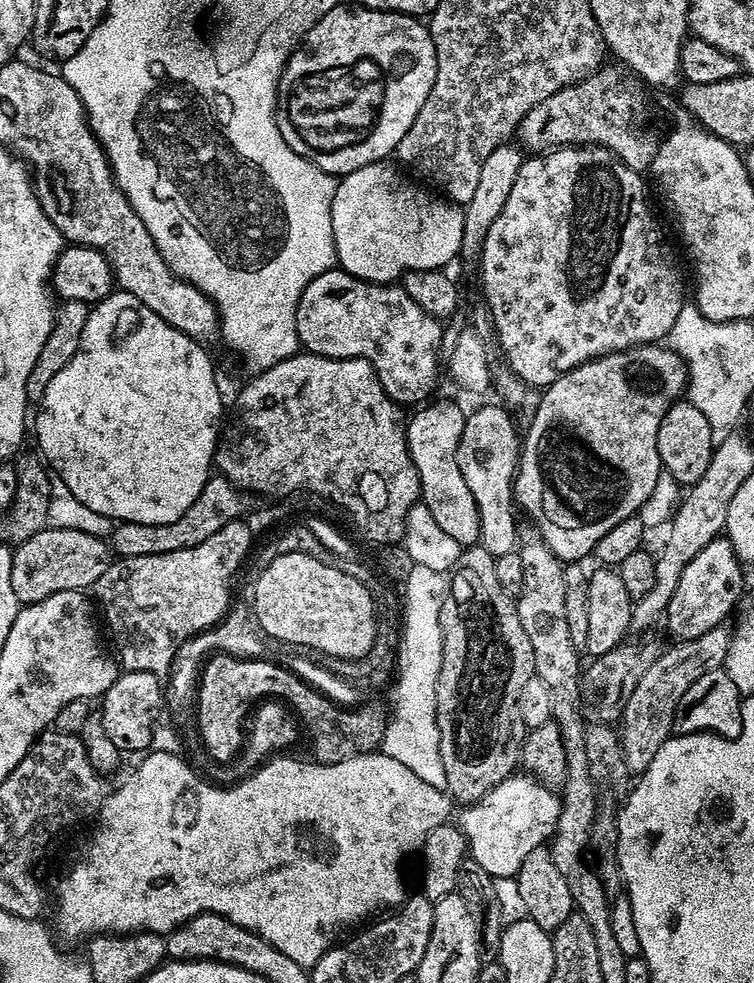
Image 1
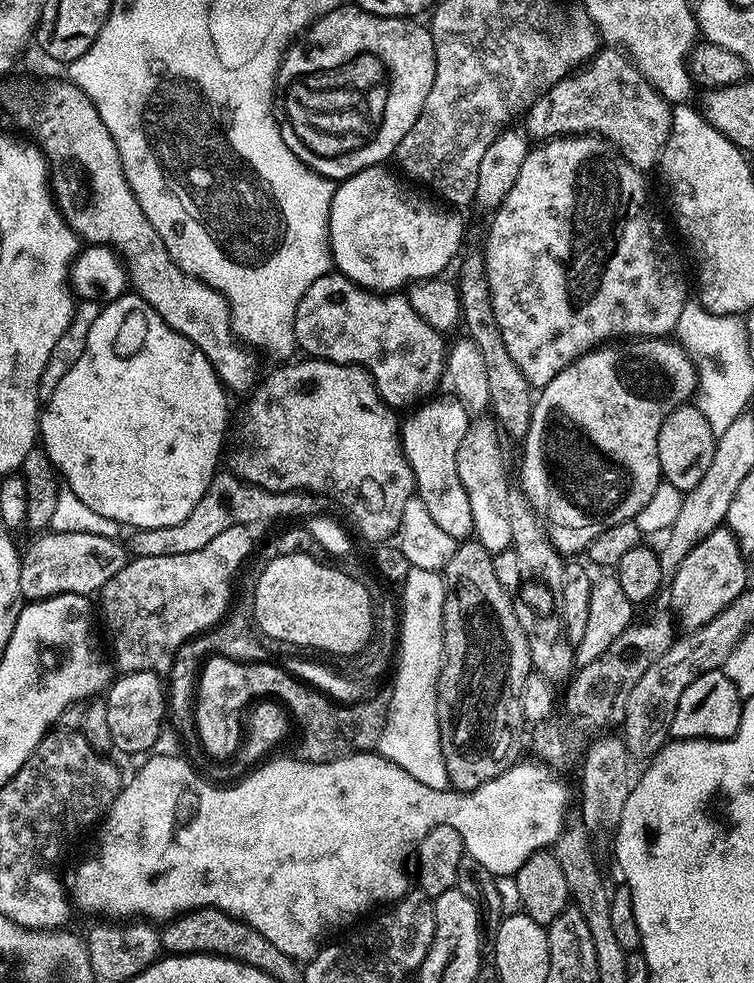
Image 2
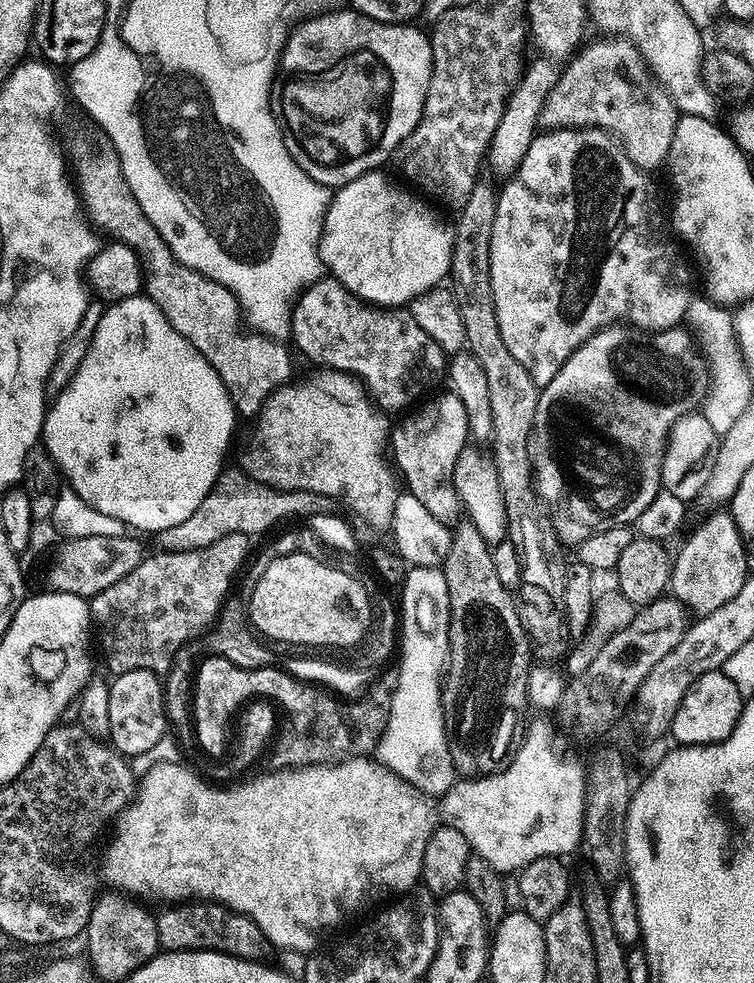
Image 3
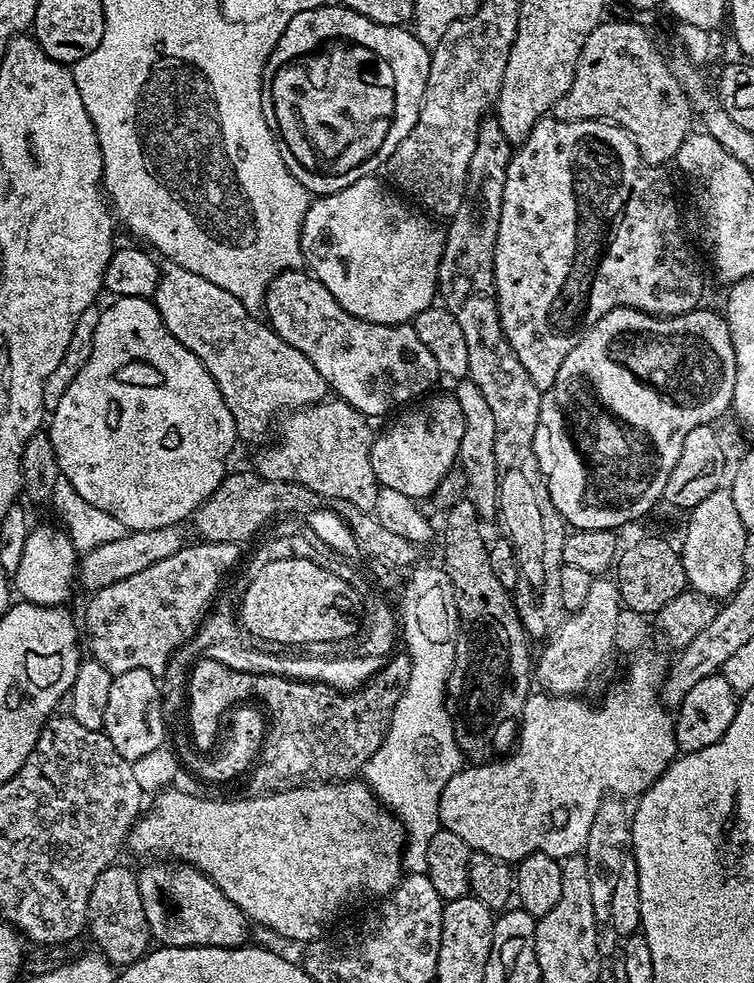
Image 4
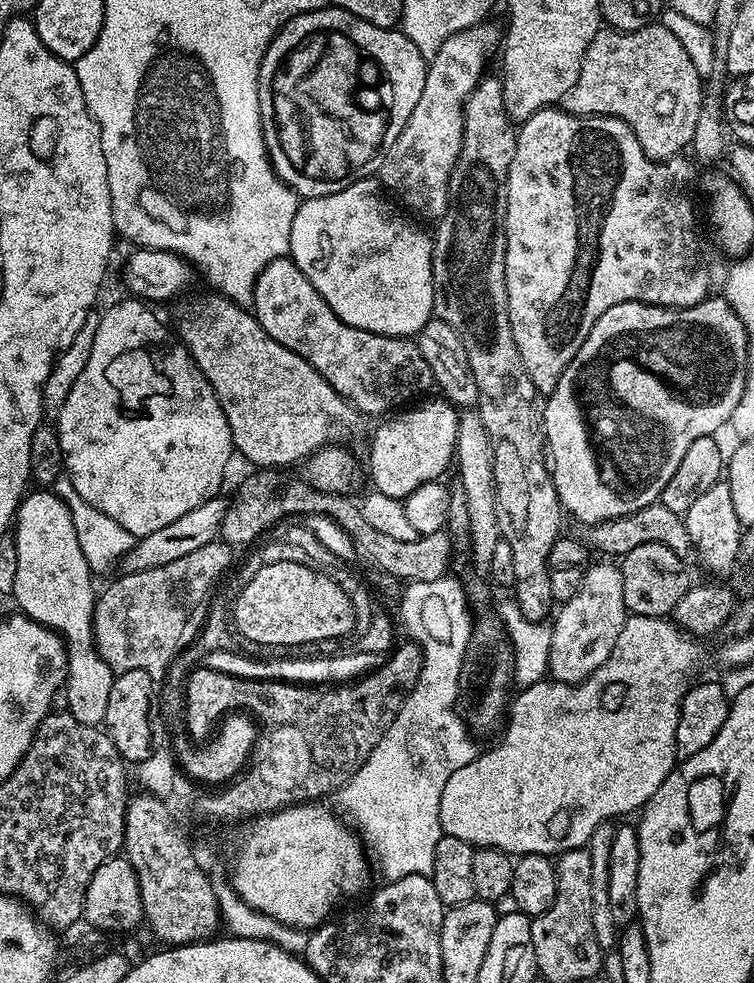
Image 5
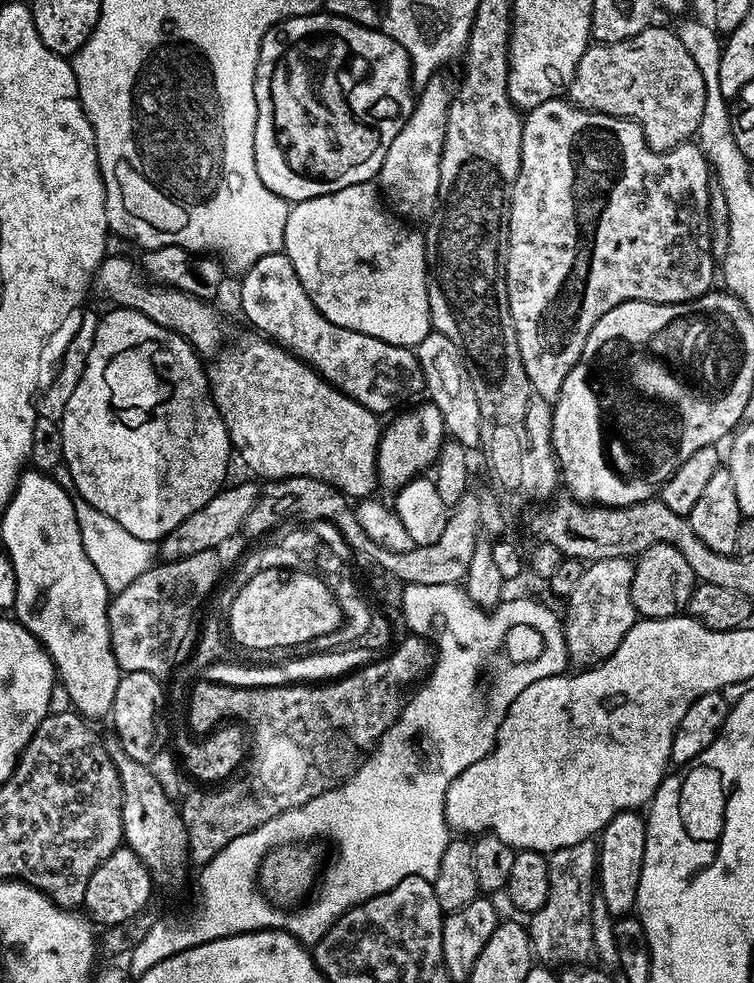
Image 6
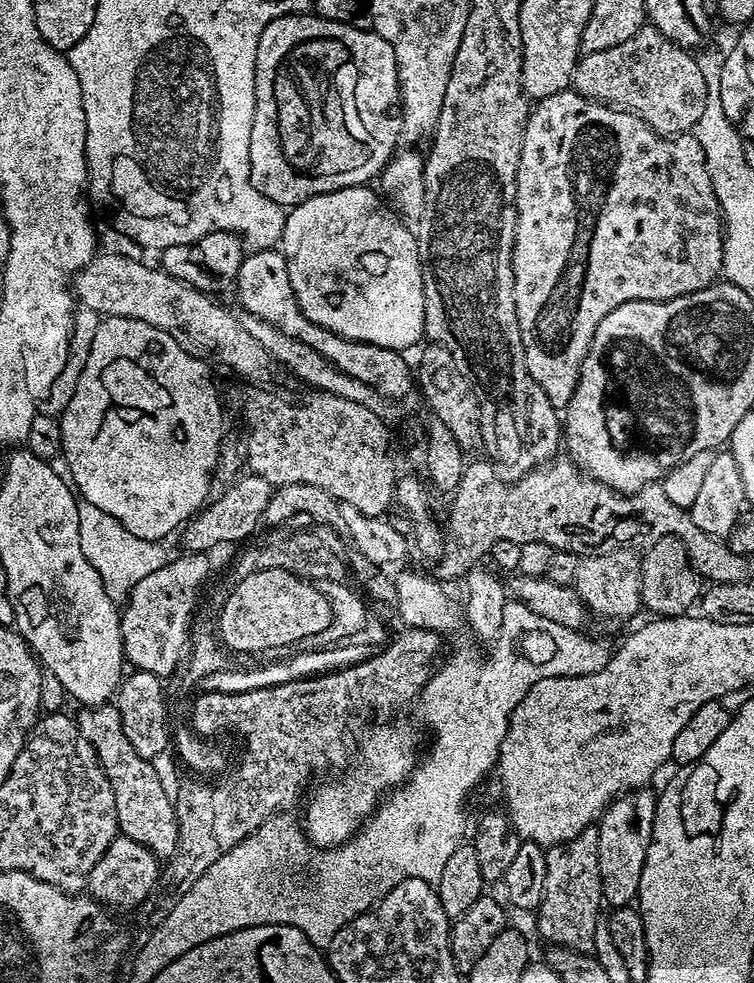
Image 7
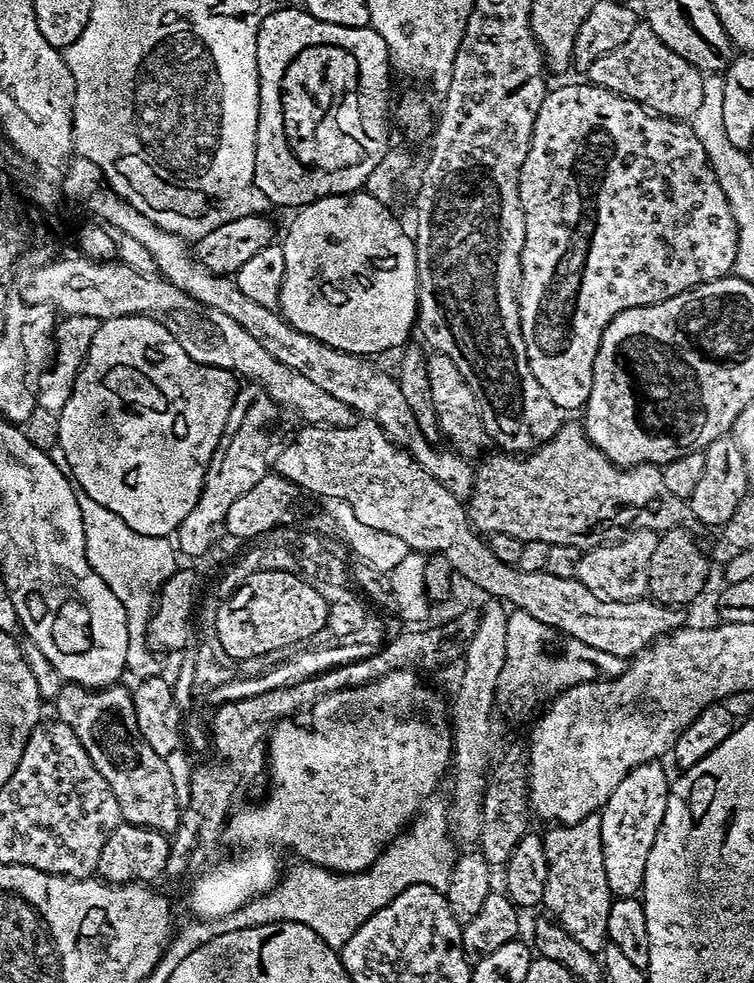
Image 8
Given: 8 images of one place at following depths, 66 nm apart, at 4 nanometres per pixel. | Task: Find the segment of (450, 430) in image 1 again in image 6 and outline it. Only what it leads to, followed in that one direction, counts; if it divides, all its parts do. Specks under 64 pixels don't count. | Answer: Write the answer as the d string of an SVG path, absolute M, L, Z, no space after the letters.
M431 402L423 403L412 406L417 408L409 407L404 410L409 412L401 411L396 414L401 416L393 415L391 417L393 420L383 425L376 455L376 479L381 489L395 490L406 486L406 482L410 482L415 476L427 473L435 465L436 455L440 453L440 448L446 439L444 422L438 406L434 406Z

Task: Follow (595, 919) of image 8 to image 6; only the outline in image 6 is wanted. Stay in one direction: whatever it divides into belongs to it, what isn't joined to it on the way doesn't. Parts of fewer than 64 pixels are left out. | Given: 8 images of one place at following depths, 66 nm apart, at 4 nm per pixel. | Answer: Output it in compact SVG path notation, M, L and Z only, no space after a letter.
M595 839L583 840L574 846L548 856L550 894L542 910L531 913L527 921L528 937L532 939L535 959L544 966L584 966L596 960L594 930L592 929L592 898L597 895Z

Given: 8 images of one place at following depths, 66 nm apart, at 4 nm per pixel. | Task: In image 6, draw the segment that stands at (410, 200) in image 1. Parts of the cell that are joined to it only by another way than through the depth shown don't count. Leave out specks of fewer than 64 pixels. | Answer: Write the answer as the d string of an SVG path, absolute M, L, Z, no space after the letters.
M375 183L355 184L325 196L293 203L288 209L288 217L286 218L283 252L290 258L290 262L294 266L294 274L298 274L298 282L306 290L310 302L314 302L314 306L318 306L321 314L330 322L334 322L334 326L342 326L346 330L370 334L374 338L382 338L382 342L390 342L394 346L415 349L416 345L422 342L422 338L426 338L426 334L433 331L433 327L430 306L428 305L428 263L424 253L424 238L419 231L416 233L412 228L415 227L409 226L397 213L390 210Z

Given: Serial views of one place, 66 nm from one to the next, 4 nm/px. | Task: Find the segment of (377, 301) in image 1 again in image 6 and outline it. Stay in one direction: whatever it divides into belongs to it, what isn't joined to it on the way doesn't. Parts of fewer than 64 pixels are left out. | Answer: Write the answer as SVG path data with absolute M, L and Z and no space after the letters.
M285 252L258 258L258 262L251 264L239 280L240 308L245 318L256 327L253 329L304 361L339 392L366 406L366 410L377 414L391 413L415 401L415 396L425 391L422 366L413 349L394 346L390 342L382 342L382 338L334 326L334 322L326 319L318 306L310 302Z

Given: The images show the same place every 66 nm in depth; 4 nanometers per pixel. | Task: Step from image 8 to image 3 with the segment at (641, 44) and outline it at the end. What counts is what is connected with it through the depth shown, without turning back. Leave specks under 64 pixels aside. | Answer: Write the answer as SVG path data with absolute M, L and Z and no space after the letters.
M600 38L597 44L585 43L563 65L556 85L548 92L542 106L540 123L545 129L601 128L624 145L625 154L641 170L656 168L668 159L670 142L678 113L652 70L631 41L623 38Z

